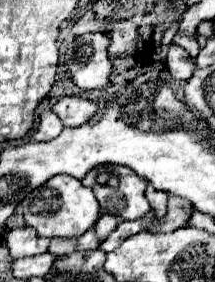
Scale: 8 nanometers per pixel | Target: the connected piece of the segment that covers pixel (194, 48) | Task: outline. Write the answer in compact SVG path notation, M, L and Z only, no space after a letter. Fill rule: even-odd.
M175 35L175 43L181 45L181 47L191 55L191 57L195 57L197 51L199 51L199 43L193 41L193 39L187 37L187 35Z

